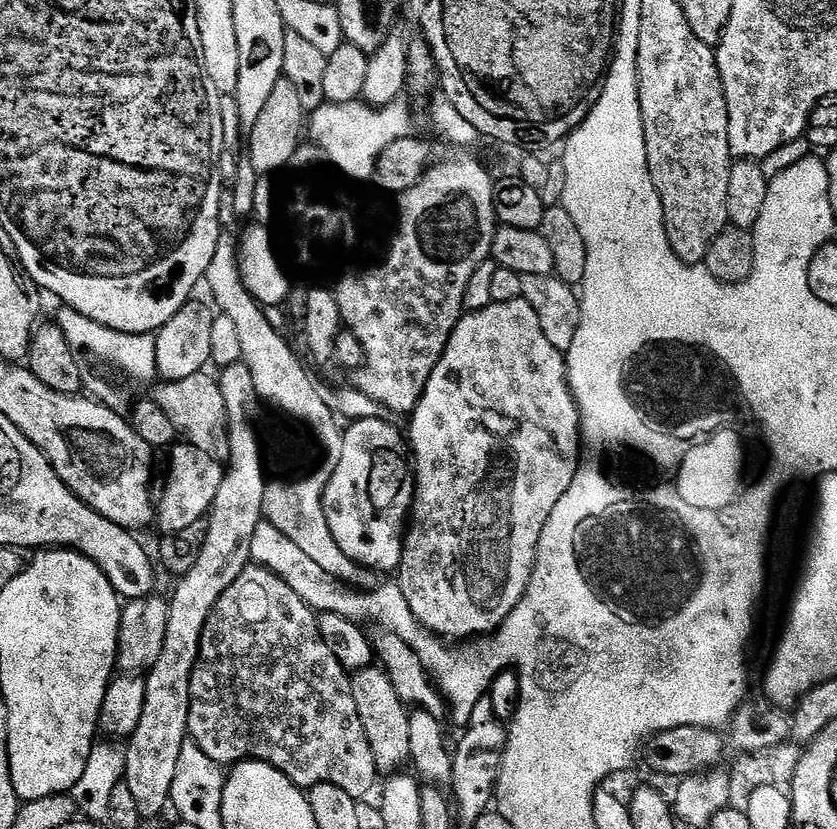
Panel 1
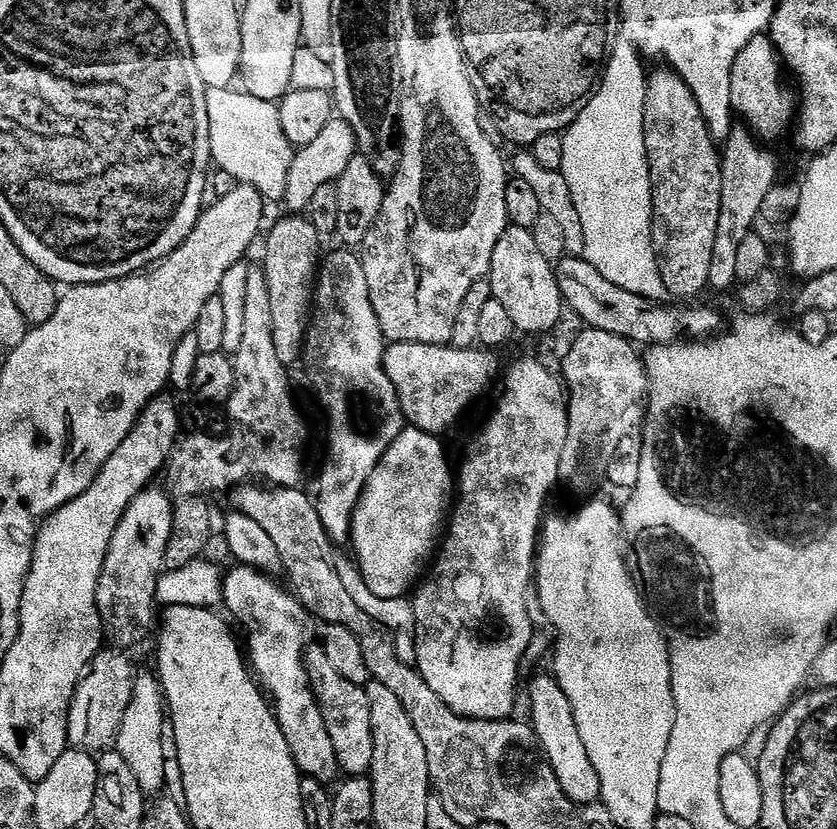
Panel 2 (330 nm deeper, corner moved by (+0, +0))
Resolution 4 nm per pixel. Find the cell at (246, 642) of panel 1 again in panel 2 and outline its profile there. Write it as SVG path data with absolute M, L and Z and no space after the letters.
M322 646L309 647L306 653L306 663L308 677L312 679L312 691L315 692L317 700L320 701L320 709L326 718L326 730L330 730L330 734L334 738L334 750L338 754L341 769L349 777L368 776L374 762L374 730L370 718L372 703L367 691L353 680L346 679L338 670L334 670L334 662L330 662L330 658L326 656L326 650Z

